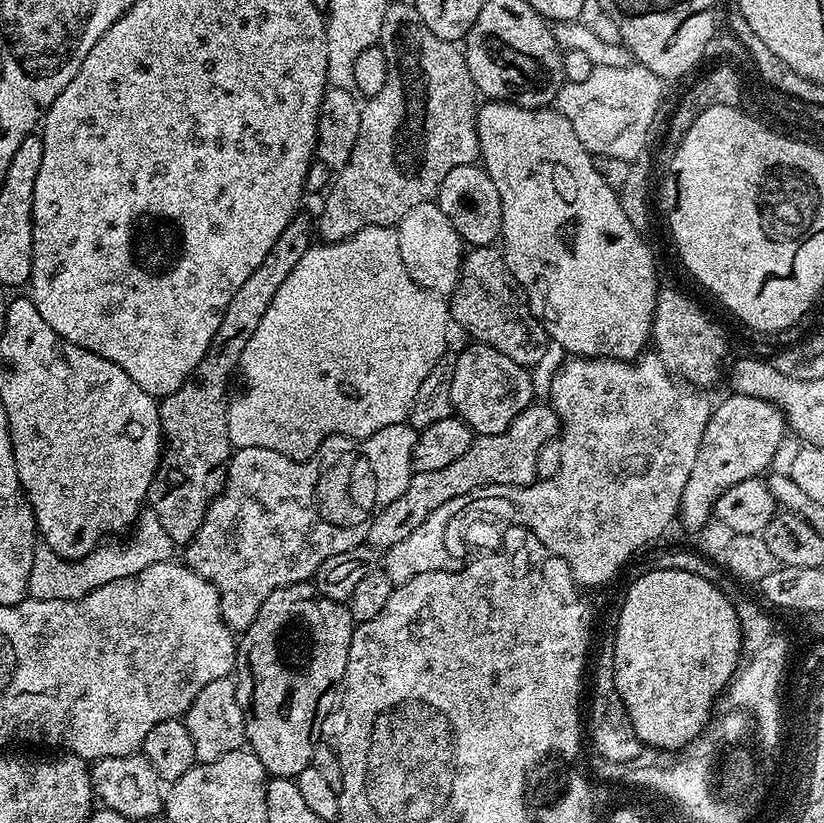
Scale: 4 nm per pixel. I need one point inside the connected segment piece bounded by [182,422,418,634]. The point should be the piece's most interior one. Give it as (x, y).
(276, 520)

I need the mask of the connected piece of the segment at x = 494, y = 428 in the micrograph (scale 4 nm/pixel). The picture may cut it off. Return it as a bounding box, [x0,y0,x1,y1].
[450,342,533,436]

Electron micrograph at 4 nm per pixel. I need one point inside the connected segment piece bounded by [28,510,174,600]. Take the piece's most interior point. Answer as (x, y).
(52, 577)

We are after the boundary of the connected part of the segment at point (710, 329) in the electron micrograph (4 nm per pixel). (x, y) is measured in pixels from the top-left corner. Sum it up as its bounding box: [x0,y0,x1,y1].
[650,287,728,390]

